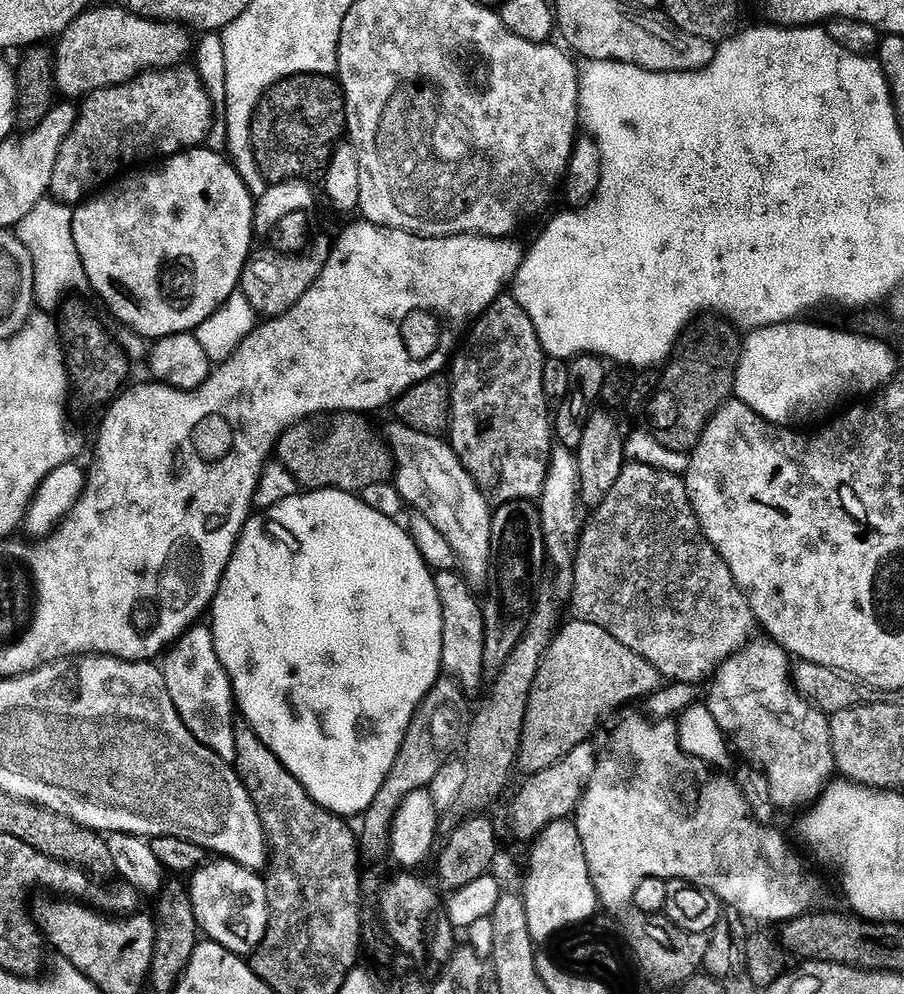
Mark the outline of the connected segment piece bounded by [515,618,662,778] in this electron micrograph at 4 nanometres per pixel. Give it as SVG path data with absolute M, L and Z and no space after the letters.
M569 621L552 637L530 690L515 766L524 778L554 766L570 750L585 743L602 712L630 700L648 698L662 687L660 672L646 658L622 646L614 634L594 626L594 622Z

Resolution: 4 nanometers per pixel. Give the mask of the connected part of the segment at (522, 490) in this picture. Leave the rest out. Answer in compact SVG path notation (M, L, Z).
M505 294L499 296L474 321L466 339L450 361L450 443L462 466L466 466L466 470L480 487L481 494L493 505L499 506L511 500L536 502L544 493L548 464L552 460L554 447L554 420L550 415L550 408L548 412L550 401L543 392L542 372L545 359L546 353L534 330L534 322L530 322L526 310L518 306L515 296Z

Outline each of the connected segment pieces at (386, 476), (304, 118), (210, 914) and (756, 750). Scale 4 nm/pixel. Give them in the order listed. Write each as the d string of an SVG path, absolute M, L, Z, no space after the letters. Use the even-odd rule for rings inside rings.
M325 412L323 416L310 416L280 437L275 455L304 490L336 488L340 492L359 494L364 487L374 483L389 483L394 476L394 453L387 439L381 433L379 436L368 420L371 419L359 412Z
M302 74L279 80L265 92L252 115L252 153L258 162L258 170L262 170L272 184L311 178L315 172L316 175L323 173L345 135L347 122L344 92L333 77Z
M213 859L191 873L190 901L203 935L221 944L235 956L251 957L262 942L268 925L268 903L263 879L253 869L243 868L232 860Z
M771 638L756 639L749 639L716 669L707 685L706 705L731 747L763 772L775 807L794 808L806 800L815 801L833 779L832 721L796 689L788 651Z

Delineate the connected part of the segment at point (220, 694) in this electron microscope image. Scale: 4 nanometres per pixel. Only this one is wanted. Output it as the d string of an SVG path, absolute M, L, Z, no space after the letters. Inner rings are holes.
M193 626L181 634L179 640L167 649L163 657L162 671L166 690L170 690L170 698L190 734L202 742L218 758L235 761L234 701L232 699L232 683L218 658L218 650L214 646L211 627ZM168 656L168 657L167 657Z

